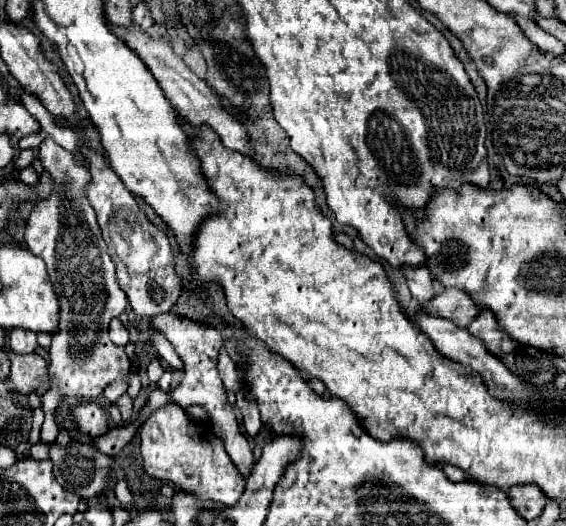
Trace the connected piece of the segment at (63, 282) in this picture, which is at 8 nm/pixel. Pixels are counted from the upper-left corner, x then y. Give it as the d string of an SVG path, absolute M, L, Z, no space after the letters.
M51 137L43 141L39 159L53 177L53 191L47 201L33 207L25 229L25 243L31 253L37 253L47 263L49 279L61 305L59 327L57 333L51 335L53 339L47 349L49 376L55 386L41 397L44 422L40 440L53 443L57 437L53 414L56 408L67 408L72 401L95 399L109 383L123 379L129 373L131 361L125 349L115 345L107 333L111 319L123 315L129 301L115 281L115 265L107 255L95 211L85 201L83 187L91 179L89 169L77 165L73 155Z

